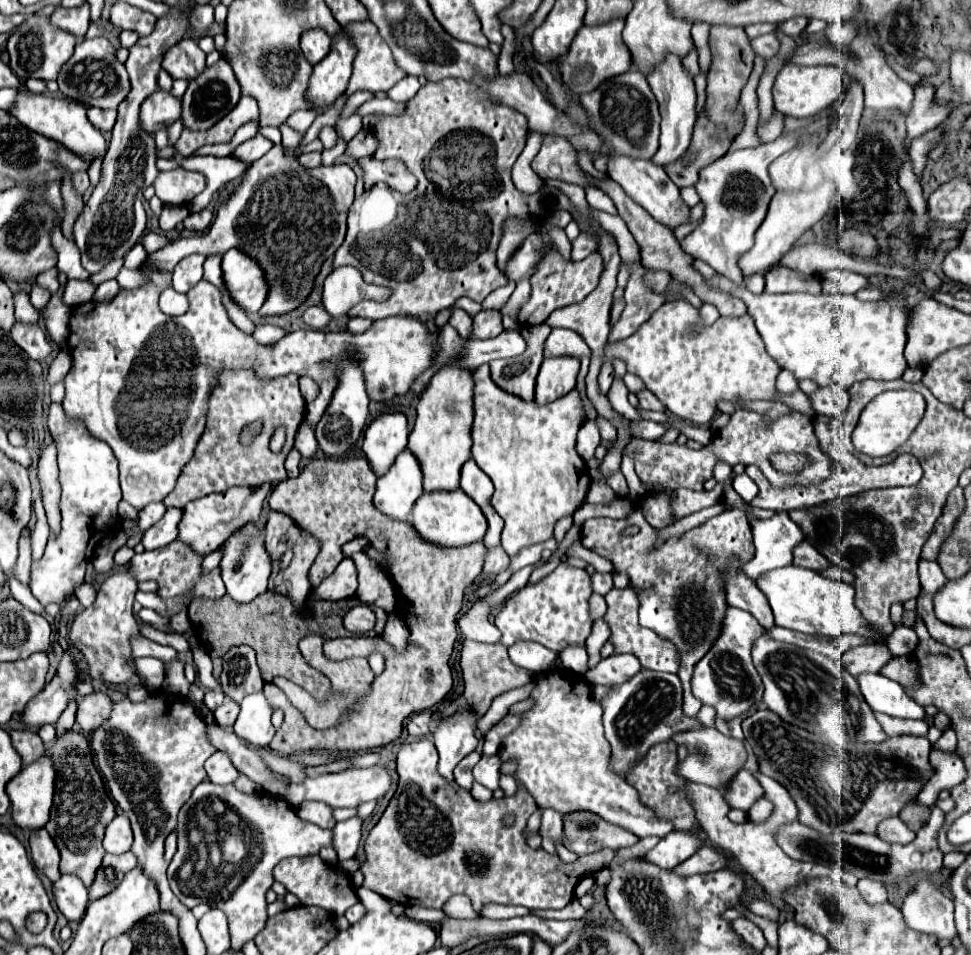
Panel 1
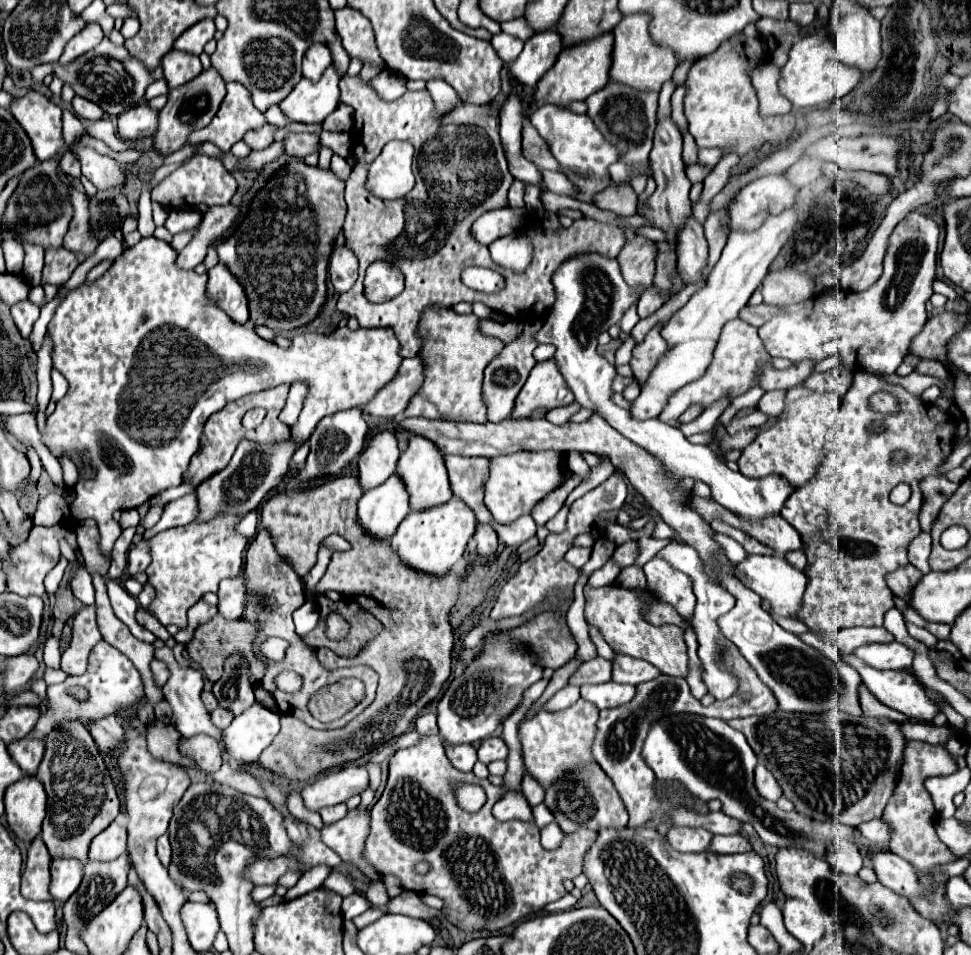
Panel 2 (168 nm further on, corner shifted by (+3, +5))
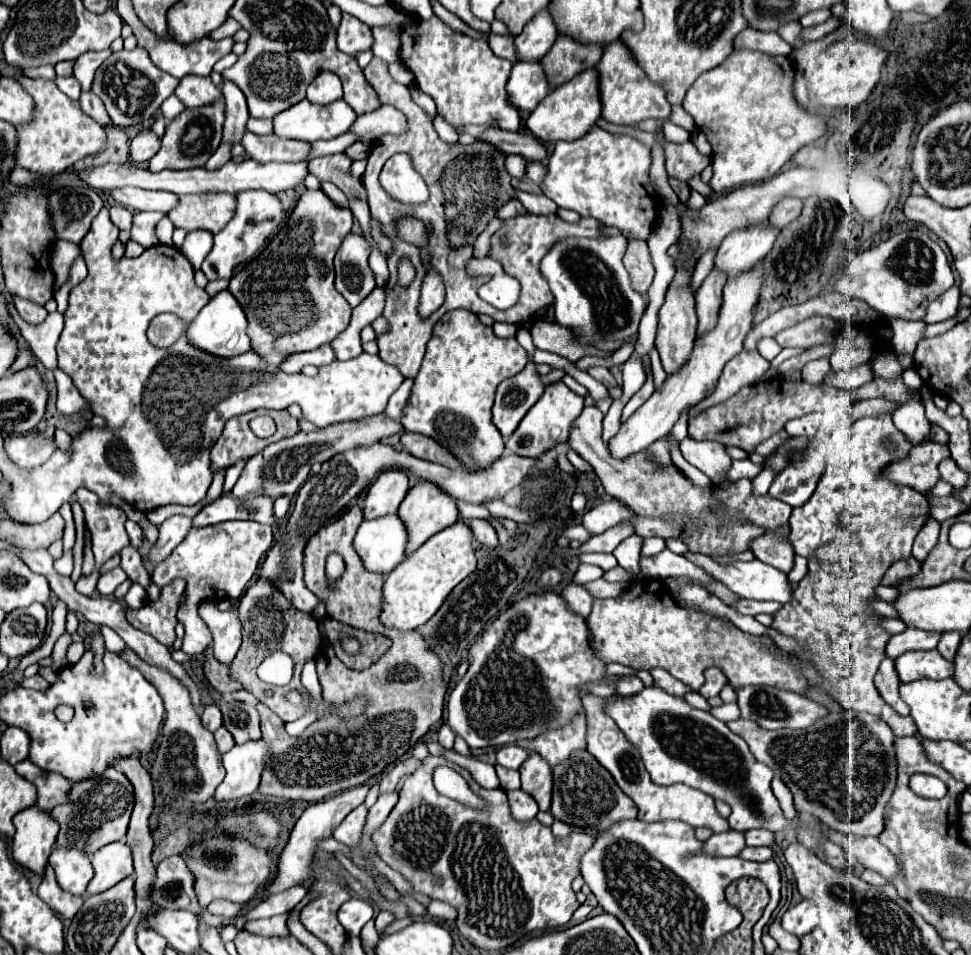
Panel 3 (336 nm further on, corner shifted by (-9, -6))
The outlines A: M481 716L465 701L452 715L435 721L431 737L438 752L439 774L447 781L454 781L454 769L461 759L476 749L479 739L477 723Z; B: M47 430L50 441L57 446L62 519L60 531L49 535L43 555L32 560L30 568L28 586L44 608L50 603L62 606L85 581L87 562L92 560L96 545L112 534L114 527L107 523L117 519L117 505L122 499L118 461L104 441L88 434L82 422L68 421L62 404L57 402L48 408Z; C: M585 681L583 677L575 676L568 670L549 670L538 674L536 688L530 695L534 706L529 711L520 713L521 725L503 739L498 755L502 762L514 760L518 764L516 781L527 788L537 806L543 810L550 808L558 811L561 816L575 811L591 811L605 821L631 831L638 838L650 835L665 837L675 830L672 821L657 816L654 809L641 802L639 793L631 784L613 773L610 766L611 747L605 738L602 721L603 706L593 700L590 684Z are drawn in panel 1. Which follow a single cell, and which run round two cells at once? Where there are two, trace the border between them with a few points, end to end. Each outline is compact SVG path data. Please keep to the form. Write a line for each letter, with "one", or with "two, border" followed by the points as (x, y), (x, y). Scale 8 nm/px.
A: one
B: one
C: one

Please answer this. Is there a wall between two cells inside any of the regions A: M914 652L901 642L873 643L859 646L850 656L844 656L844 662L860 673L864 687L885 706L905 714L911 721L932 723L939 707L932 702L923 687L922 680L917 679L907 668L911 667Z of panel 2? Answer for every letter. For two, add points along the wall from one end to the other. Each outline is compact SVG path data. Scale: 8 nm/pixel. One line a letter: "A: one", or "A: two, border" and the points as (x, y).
A: two, border (852, 655), (855, 655), (868, 665), (881, 670), (906, 669)

